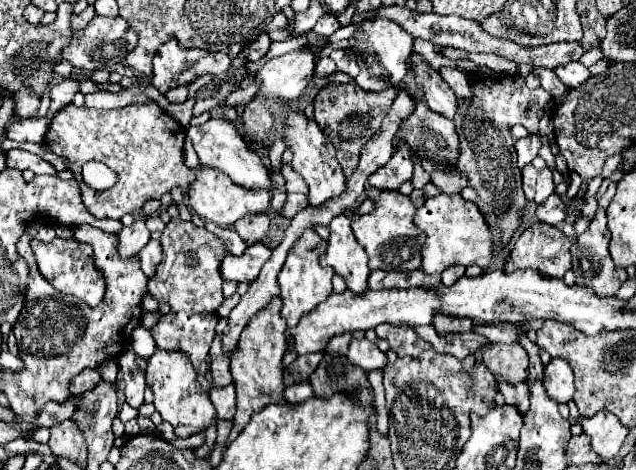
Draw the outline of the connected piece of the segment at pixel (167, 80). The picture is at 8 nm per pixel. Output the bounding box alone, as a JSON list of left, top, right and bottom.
[152,39,230,93]

